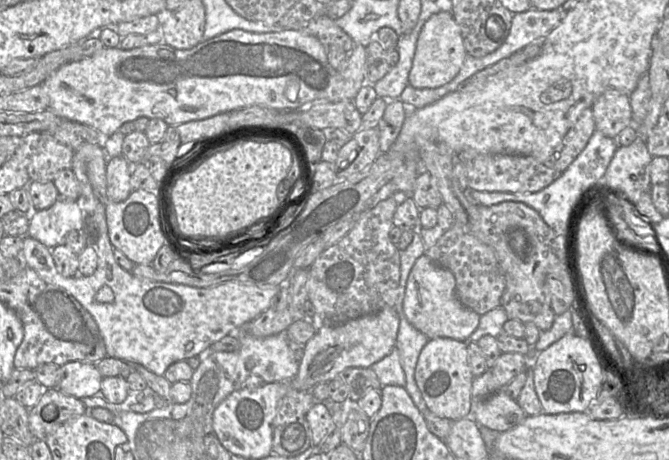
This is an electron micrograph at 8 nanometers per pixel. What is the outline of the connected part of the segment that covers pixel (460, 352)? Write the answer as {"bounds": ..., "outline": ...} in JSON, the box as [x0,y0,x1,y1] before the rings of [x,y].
{"bounds":[415,338,474,421],"outline":[[[451,338],[430,339],[422,349],[415,369],[415,381],[428,409],[438,417],[453,421],[471,415],[474,378],[468,363],[467,342]]]}

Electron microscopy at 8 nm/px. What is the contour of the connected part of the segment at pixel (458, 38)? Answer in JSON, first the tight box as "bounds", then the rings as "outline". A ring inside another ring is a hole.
{"bounds":[408,13,466,89],"outline":[[[452,13],[434,14],[425,22],[418,36],[408,84],[417,89],[442,87],[459,73],[466,55],[461,30]]]}

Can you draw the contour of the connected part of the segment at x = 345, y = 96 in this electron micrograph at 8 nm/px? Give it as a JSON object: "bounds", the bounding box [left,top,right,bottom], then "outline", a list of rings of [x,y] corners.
{"bounds":[42,29,365,138],"outline":[[[234,29],[188,50],[175,49],[165,43],[131,50],[104,47],[90,57],[62,65],[42,85],[48,94],[48,109],[64,120],[98,130],[105,138],[117,132],[124,123],[141,117],[161,119],[171,126],[250,106],[295,110],[315,102],[353,101],[365,83],[365,45],[355,45],[348,53],[346,68],[338,72],[329,64],[325,47],[319,39],[300,29],[261,34]]]}

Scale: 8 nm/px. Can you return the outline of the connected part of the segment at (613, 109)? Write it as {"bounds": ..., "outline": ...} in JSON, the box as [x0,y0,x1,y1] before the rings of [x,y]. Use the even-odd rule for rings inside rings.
{"bounds":[592,88,633,139],"outline":[[[609,88],[605,90],[593,103],[592,113],[596,130],[607,137],[616,139],[619,133],[626,127],[633,125],[633,115],[630,104],[630,96]]]}

